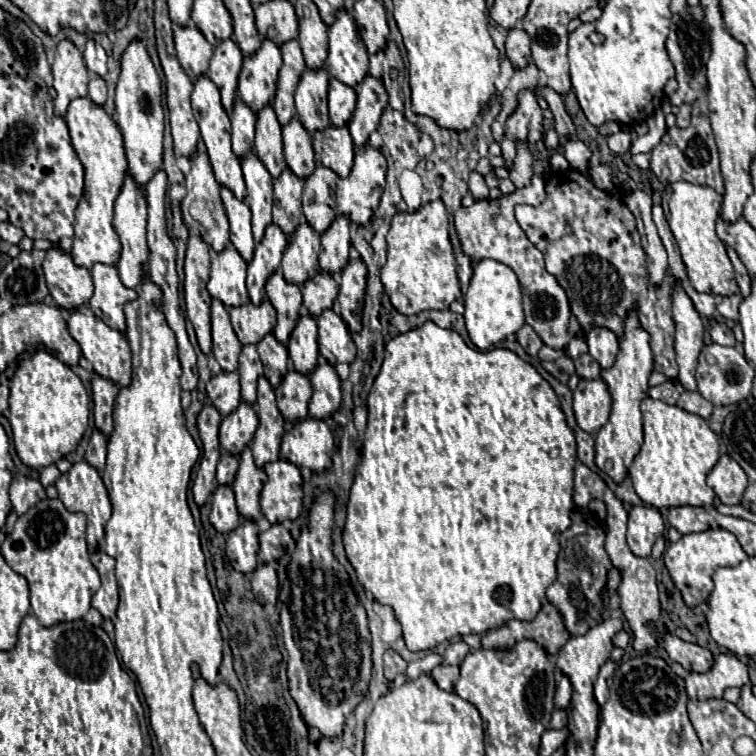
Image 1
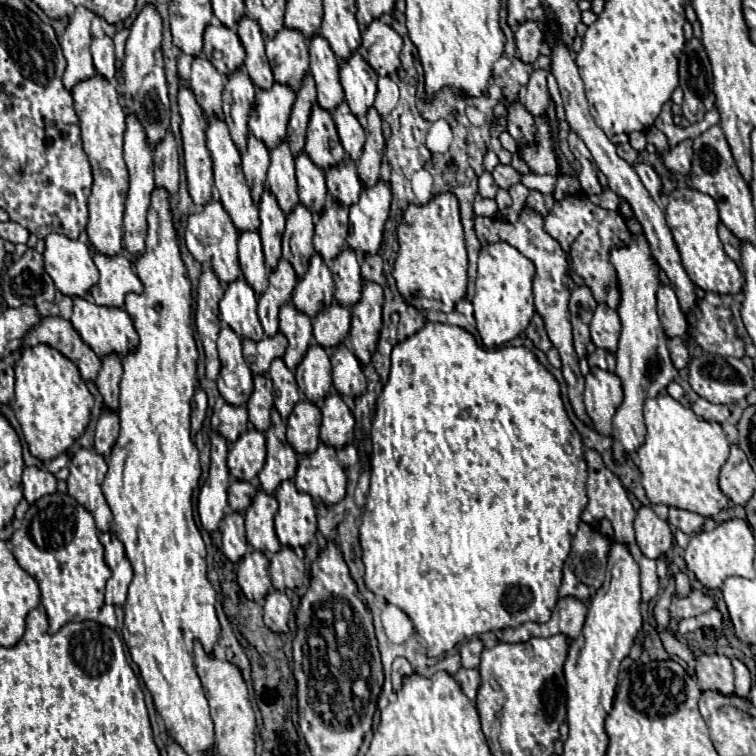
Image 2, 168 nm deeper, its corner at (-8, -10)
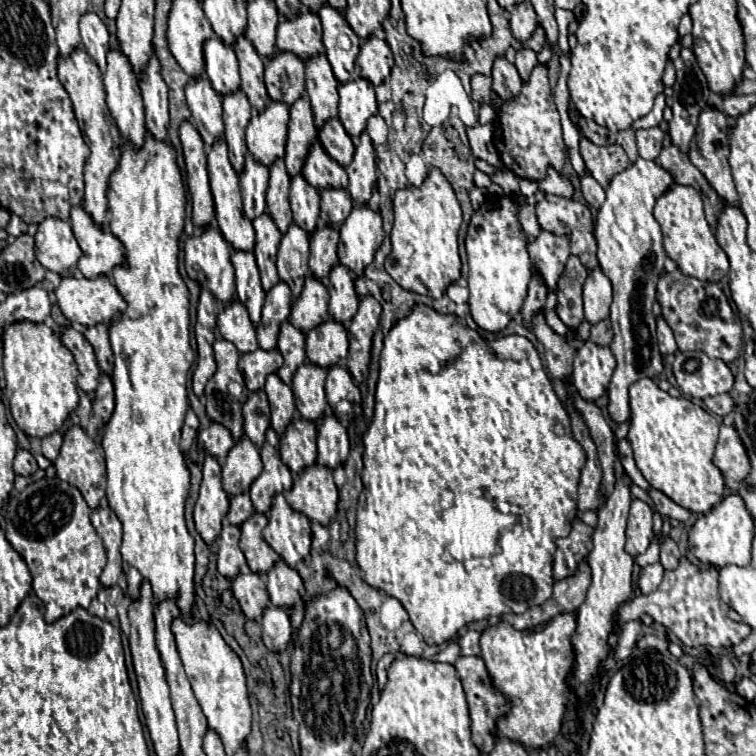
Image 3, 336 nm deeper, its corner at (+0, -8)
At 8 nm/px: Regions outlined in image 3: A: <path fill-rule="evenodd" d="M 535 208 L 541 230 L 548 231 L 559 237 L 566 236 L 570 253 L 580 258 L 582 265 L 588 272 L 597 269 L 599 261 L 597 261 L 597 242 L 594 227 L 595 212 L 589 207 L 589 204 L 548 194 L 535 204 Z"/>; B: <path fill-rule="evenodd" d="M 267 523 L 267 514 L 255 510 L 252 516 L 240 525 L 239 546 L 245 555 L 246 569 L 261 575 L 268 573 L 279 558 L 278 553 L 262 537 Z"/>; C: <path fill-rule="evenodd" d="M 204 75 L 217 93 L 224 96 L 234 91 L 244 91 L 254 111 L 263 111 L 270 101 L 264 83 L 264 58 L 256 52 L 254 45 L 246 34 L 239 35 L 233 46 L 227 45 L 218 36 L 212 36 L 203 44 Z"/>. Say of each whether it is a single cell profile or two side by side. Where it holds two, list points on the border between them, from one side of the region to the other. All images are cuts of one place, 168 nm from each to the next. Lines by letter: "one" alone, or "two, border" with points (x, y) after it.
A: one
B: one
C: two, border (233, 46), (240, 77), (239, 89)

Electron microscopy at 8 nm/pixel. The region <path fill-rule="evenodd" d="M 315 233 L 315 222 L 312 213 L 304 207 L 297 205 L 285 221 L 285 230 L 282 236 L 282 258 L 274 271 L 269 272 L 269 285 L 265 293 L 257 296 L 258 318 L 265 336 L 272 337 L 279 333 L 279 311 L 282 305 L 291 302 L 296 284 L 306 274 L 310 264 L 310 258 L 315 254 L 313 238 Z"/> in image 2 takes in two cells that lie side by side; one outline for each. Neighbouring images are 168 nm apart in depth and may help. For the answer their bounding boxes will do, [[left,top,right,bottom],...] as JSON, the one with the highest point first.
[[281,205,315,280],[257,258,298,337]]

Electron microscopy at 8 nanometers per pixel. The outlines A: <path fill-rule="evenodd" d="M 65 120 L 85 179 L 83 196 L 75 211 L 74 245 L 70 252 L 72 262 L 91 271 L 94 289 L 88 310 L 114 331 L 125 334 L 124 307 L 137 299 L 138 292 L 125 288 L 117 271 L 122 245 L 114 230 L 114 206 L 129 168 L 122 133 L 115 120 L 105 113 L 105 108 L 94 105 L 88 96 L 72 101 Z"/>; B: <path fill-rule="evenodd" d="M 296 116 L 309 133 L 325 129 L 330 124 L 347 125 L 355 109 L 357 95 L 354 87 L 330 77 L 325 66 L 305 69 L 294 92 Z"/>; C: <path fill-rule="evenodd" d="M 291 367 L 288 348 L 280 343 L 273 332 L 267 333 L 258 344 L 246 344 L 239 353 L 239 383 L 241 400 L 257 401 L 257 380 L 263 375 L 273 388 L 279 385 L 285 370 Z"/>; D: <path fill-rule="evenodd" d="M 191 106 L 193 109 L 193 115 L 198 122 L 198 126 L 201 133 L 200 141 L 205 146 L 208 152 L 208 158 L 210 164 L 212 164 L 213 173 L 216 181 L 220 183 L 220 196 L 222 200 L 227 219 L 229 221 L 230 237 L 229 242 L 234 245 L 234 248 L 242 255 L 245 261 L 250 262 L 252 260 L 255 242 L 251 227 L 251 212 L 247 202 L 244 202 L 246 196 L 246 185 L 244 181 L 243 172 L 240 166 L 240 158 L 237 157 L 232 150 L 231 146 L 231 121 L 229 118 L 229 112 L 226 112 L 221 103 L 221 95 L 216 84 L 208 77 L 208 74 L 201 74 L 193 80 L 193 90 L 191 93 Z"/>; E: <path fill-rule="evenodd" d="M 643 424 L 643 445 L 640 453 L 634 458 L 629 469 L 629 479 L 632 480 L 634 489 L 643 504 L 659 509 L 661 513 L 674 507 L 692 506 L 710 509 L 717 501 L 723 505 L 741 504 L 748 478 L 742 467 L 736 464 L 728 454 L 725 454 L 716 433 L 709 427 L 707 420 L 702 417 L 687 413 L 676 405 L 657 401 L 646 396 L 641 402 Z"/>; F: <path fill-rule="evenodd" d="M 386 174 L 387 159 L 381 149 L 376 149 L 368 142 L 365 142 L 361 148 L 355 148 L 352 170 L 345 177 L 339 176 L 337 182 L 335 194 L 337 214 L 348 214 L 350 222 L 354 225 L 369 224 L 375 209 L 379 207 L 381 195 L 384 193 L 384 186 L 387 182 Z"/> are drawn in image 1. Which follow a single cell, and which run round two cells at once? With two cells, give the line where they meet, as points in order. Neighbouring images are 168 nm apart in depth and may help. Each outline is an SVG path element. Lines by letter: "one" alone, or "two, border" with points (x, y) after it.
A: two, border (116, 266), (98, 262), (91, 270)
B: two, border (330, 77), (328, 79), (326, 104), (331, 123)
C: two, border (257, 344), (256, 350), (262, 364), (263, 373)
D: two, border (221, 186), (226, 185), (242, 200)
E: two, border (722, 452), (706, 476), (706, 483), (713, 491), (716, 501)
F: one

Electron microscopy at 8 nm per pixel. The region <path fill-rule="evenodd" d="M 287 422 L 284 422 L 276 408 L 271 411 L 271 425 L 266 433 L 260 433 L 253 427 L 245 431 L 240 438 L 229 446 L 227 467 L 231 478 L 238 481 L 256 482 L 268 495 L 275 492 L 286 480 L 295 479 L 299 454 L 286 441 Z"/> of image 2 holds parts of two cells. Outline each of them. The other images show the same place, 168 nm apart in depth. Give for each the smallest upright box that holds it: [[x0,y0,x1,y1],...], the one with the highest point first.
[[256,408,299,495],[227,427,266,482]]

